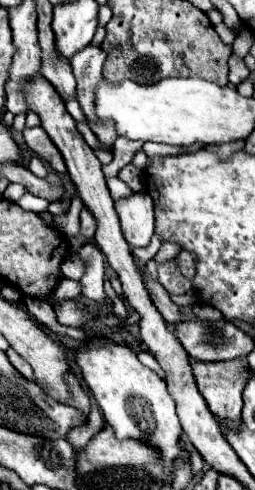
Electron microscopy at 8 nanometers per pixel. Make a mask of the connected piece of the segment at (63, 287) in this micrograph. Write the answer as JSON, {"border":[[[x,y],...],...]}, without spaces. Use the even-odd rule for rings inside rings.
{"border":[[[63,279],[47,302],[54,305],[64,300],[73,299],[79,295],[81,295],[80,283],[70,279]]]}

